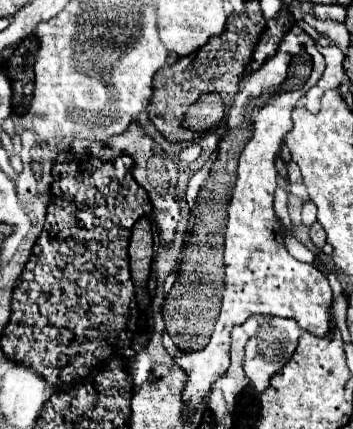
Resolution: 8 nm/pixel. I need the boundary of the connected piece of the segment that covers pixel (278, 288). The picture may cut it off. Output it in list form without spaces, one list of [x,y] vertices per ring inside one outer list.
[[[292,26],[290,32],[282,38],[282,44],[278,46],[276,54],[268,62],[264,62],[258,70],[250,72],[250,80],[246,74],[246,78],[242,80],[242,88],[226,114],[226,124],[250,126],[250,136],[244,142],[244,148],[240,150],[238,168],[236,168],[236,182],[234,182],[232,190],[226,196],[216,198],[216,322],[214,322],[212,336],[210,336],[208,344],[204,346],[204,348],[208,348],[208,356],[204,356],[204,374],[196,374],[196,382],[188,382],[188,386],[184,388],[184,402],[188,402],[190,408],[196,408],[200,404],[200,400],[206,398],[214,380],[228,370],[228,366],[230,366],[230,330],[234,326],[242,324],[246,318],[250,318],[254,314],[272,314],[272,316],[282,316],[282,318],[294,318],[304,330],[312,332],[316,336],[324,336],[330,328],[330,316],[332,316],[330,314],[330,306],[332,306],[330,284],[320,270],[316,270],[312,264],[298,262],[296,258],[292,258],[288,254],[286,246],[278,242],[280,240],[278,236],[282,232],[282,224],[274,214],[274,190],[276,190],[276,176],[278,176],[276,158],[280,154],[280,148],[282,148],[286,134],[292,130],[292,118],[290,118],[292,108],[296,106],[300,96],[308,90],[308,84],[304,84],[304,88],[290,92],[284,88],[286,80],[282,80],[282,78],[288,76],[290,62],[296,54],[310,54],[312,66],[314,66],[312,76],[320,76],[322,68],[324,68],[324,60],[322,60],[320,52],[312,52],[312,50],[314,50],[312,36],[306,34],[300,26]]]

